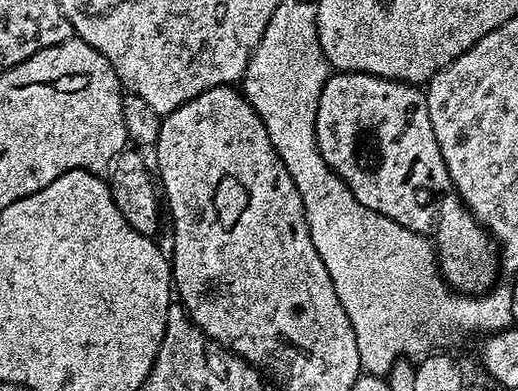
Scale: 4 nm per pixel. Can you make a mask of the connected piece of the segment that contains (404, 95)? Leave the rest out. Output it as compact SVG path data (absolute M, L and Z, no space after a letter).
M335 71L327 78L326 84L320 90L320 102L316 110L316 142L326 165L346 183L348 190L352 190L356 202L360 202L360 206L368 206L368 210L376 210L376 214L384 214L388 218L392 218L392 222L396 222L413 232L421 232L423 234L430 234L430 231L434 228L434 216L438 216L438 225L434 228L432 243L438 258L438 271L442 273L443 280L450 285L453 291L463 294L481 294L491 291L495 287L496 281L494 279L497 278L498 272L500 273L500 253L495 245L494 237L486 231L486 227L468 211L461 198L458 197L452 178L448 174L448 166L444 166L444 158L440 154L440 146L436 142L436 134L432 130L432 122L428 118L426 94L421 87L407 84L404 80L380 78L367 72Z

